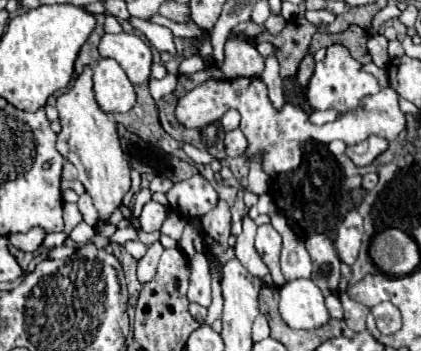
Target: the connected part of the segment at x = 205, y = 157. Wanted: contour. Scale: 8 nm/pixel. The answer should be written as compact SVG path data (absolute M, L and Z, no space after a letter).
M185 145L185 153L193 159L193 163L197 163L197 165L209 165L211 161L213 161L213 157L207 153L207 151L199 151L199 149L195 149L193 145Z

